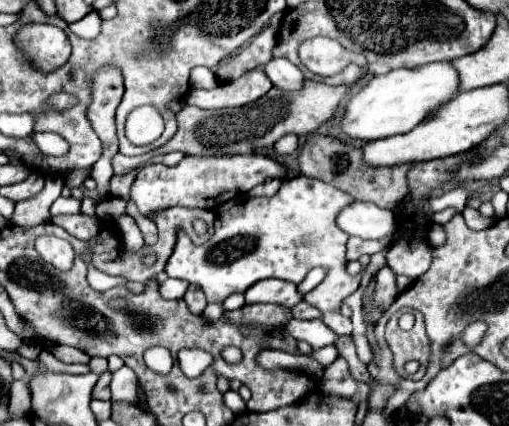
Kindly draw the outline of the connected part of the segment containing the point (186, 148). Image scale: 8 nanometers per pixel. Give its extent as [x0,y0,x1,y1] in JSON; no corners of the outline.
[112,81,356,173]

